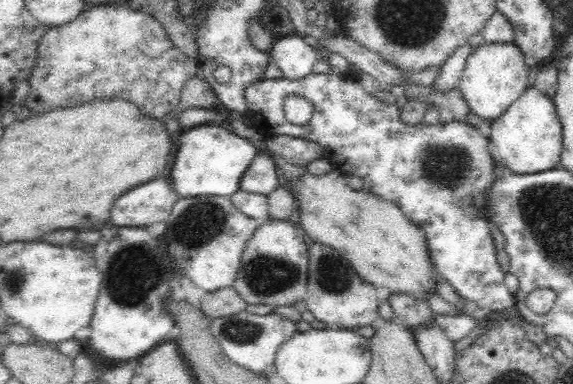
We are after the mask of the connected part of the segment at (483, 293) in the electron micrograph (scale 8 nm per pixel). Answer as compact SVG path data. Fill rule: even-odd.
M335 72L327 73L309 73L306 77L303 77L301 80L290 80L290 79L267 79L262 78L258 81L252 81L250 85L246 85L242 97L246 100L246 113L248 118L253 124L253 127L256 128L258 124L262 124L266 129L269 129L270 133L274 135L289 135L292 137L301 137L306 139L308 142L313 141L320 144L324 149L326 149L326 157L330 159L336 169L342 172L344 175L354 174L358 175L363 184L363 190L365 192L373 193L378 195L385 201L394 203L402 211L402 214L410 221L410 223L417 225L419 229L422 229L424 236L427 240L427 251L430 255L430 260L435 266L436 272L442 276L454 289L459 297L463 299L469 299L474 301L478 307L485 309L485 311L510 311L511 307L515 305L515 296L510 294L510 291L506 288L504 283L505 274L502 272L498 261L496 260L496 249L493 245L493 240L491 237L492 222L489 222L487 217L487 204L486 198L484 198L484 191L494 183L494 168L492 168L492 163L494 163L495 153L493 152L492 147L489 143L489 138L483 137L480 134L478 128L464 123L464 121L451 121L445 124L436 125L427 125L427 124L418 124L418 125L408 125L400 120L400 104L394 103L383 103L378 100L374 95L364 92L361 88L359 81L345 79L344 76L338 75ZM296 94L300 97L305 97L312 103L313 114L308 122L308 125L298 126L292 125L286 121L284 117L284 108L283 101L287 95Z

